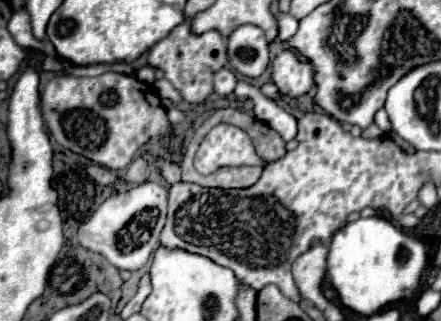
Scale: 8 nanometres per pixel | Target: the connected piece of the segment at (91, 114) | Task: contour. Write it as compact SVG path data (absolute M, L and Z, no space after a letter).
M117 72L95 78L71 74L51 78L41 94L41 110L57 144L111 170L129 166L149 138L163 136L171 126L157 92L145 82Z

